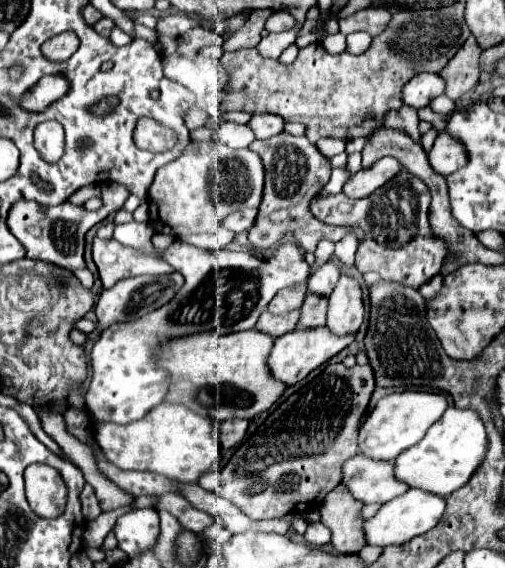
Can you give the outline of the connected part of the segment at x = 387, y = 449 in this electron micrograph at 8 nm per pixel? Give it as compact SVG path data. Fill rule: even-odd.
M403 391L391 393L383 397L375 409L369 413L359 431L359 451L373 459L397 459L399 453L417 445L427 429L445 413L447 409L445 393L429 393L429 391Z

